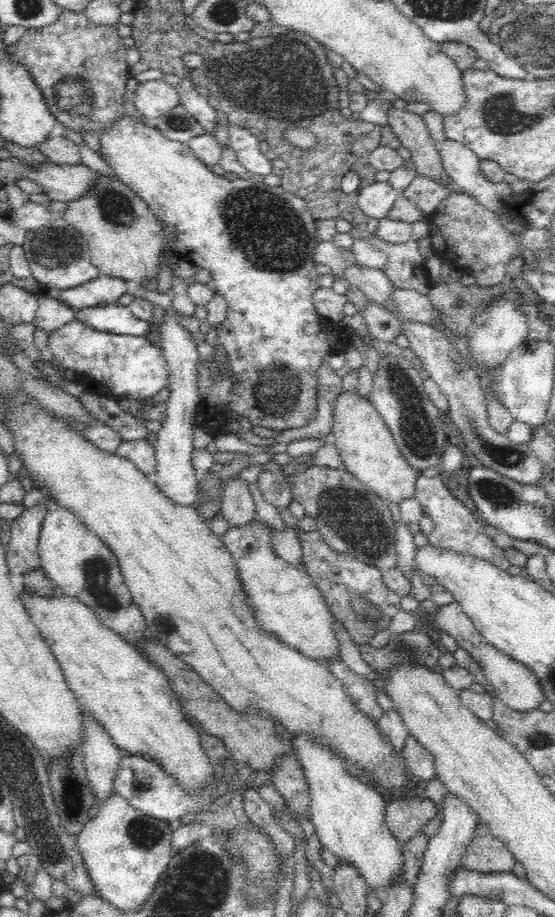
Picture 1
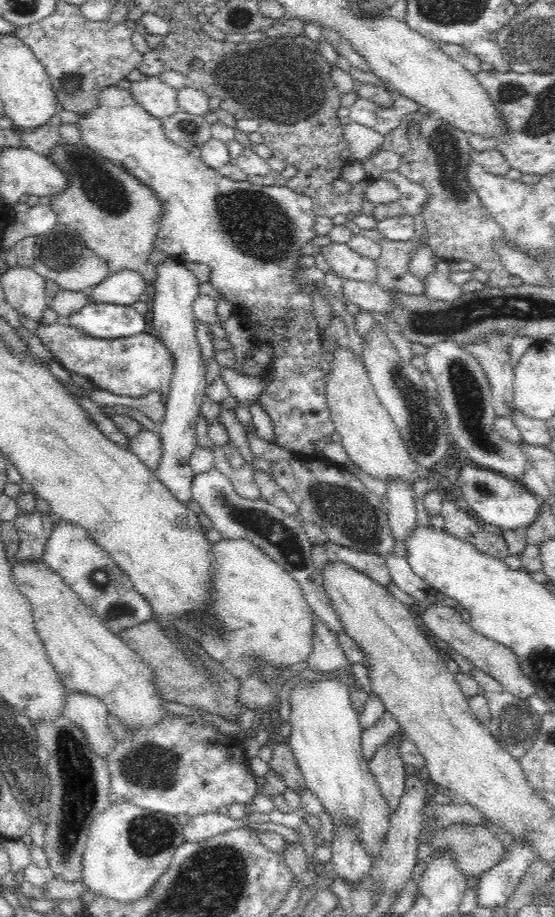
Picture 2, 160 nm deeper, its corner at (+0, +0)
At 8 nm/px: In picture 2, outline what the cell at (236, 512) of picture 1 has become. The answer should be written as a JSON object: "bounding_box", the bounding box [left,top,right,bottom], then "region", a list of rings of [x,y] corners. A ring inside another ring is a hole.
{"bounding_box":[213,443,260,500],"region":[[[233,443],[213,448],[215,458],[215,469],[219,470],[236,489],[236,492],[248,500],[256,500],[260,497],[258,485],[254,480],[255,469],[246,461],[238,447]]]}

